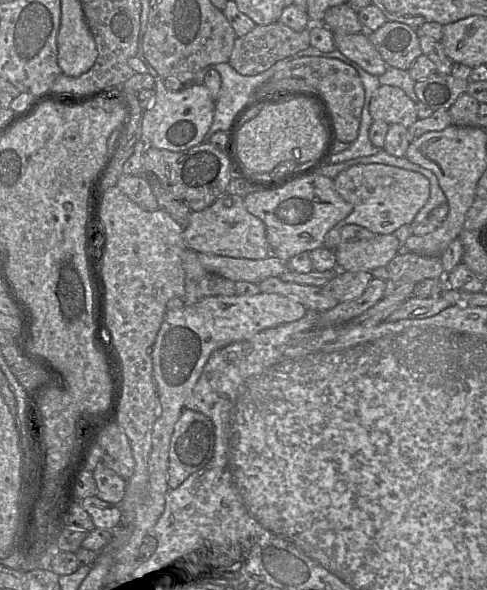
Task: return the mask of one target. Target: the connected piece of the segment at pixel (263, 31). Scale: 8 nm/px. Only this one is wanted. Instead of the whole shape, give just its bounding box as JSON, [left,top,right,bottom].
[228,22,310,76]

